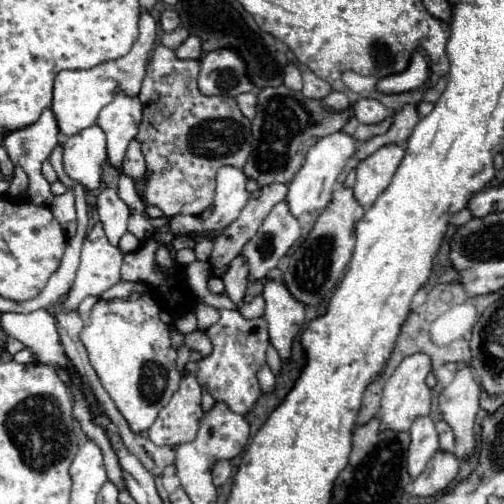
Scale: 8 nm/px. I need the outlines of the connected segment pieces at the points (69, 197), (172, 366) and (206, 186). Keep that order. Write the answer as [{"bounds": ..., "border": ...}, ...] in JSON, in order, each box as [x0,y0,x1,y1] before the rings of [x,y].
[{"bounds":[50,191,76,237],"border":[[[66,191],[64,195],[56,197],[50,203],[50,209],[54,213],[54,217],[60,221],[62,229],[68,233],[68,237],[72,237],[76,233],[76,209],[74,209],[74,193]]]},{"bounds":[80,293,180,433],"border":[[[148,293],[138,299],[100,299],[90,311],[80,341],[104,389],[120,413],[124,413],[128,425],[132,425],[136,433],[146,431],[154,423],[158,411],[168,405],[180,381],[176,371],[176,349],[170,343],[166,323],[160,319],[160,303]]]},{"bounds":[136,45,252,215],"border":[[[158,45],[146,65],[146,75],[138,99],[144,105],[142,123],[136,139],[142,145],[146,159],[146,173],[150,175],[144,183],[142,201],[144,205],[158,207],[164,215],[200,215],[214,201],[216,171],[222,165],[242,167],[248,153],[252,151],[250,121],[240,113],[236,101],[228,95],[204,95],[200,93],[196,79],[200,73],[200,61],[178,59],[172,49]]]}]

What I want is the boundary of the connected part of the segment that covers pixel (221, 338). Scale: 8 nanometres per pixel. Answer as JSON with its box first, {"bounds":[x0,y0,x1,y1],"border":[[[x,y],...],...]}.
{"bounds":[196,311,268,415],"border":[[[220,311],[220,321],[206,329],[214,351],[198,363],[196,377],[202,385],[208,387],[210,395],[216,401],[228,403],[234,413],[246,415],[260,395],[260,385],[256,379],[256,371],[266,363],[266,347],[268,347],[268,327],[262,319],[244,319],[240,311]]]}

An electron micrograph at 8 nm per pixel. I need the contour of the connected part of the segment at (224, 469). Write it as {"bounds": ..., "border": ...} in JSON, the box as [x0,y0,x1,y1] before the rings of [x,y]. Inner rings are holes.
{"bounds":[212,461,232,487],"border":[[[218,461],[218,463],[212,467],[212,481],[214,481],[214,485],[216,485],[216,487],[224,485],[224,483],[228,481],[230,473],[232,473],[230,461]]]}

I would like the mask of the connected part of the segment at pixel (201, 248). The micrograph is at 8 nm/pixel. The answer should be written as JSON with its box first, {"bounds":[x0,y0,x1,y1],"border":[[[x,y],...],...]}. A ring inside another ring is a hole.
{"bounds":[194,237,212,261],"border":[[[200,237],[194,245],[194,253],[198,255],[200,261],[208,261],[210,257],[210,251],[212,251],[212,239],[210,237]]]}

